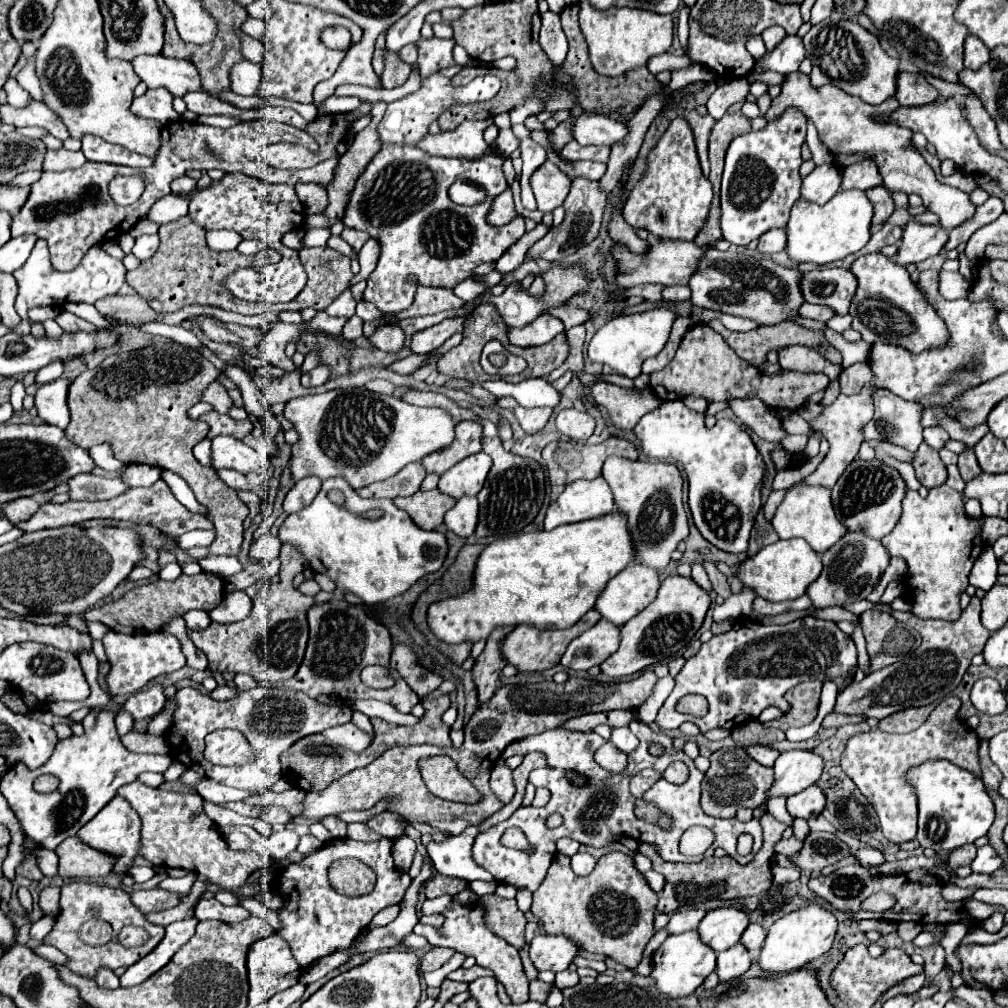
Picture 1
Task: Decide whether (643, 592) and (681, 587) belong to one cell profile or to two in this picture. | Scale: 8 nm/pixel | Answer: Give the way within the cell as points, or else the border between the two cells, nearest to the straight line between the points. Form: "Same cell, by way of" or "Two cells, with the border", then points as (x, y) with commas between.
Two cells, with the border (621, 627), (632, 618), (635, 618), (636, 614), (643, 612), (656, 599), (662, 578)

